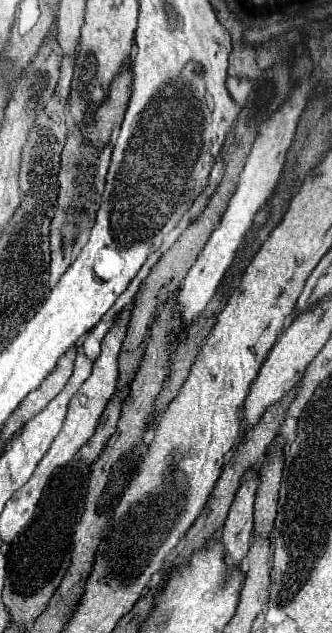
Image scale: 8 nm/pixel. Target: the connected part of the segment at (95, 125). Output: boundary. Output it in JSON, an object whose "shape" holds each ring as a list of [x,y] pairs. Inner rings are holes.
{"shape":[[[126,62],[120,74],[112,80],[108,96],[102,100],[102,104],[84,116],[80,124],[82,138],[86,146],[94,148],[96,152],[102,152],[110,144],[112,130],[122,124],[132,94],[132,80],[132,66]]]}

